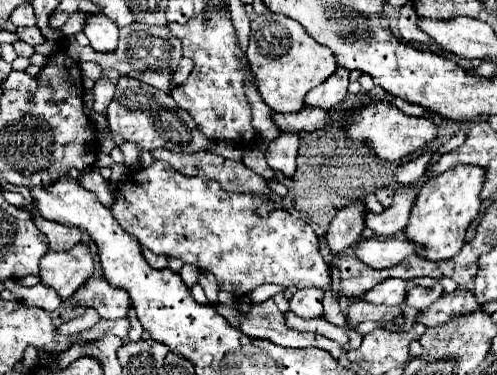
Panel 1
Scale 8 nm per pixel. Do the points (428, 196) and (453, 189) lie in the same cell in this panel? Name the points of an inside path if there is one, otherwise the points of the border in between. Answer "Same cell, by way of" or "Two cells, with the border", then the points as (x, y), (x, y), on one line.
Same cell, by way of (440, 188)

